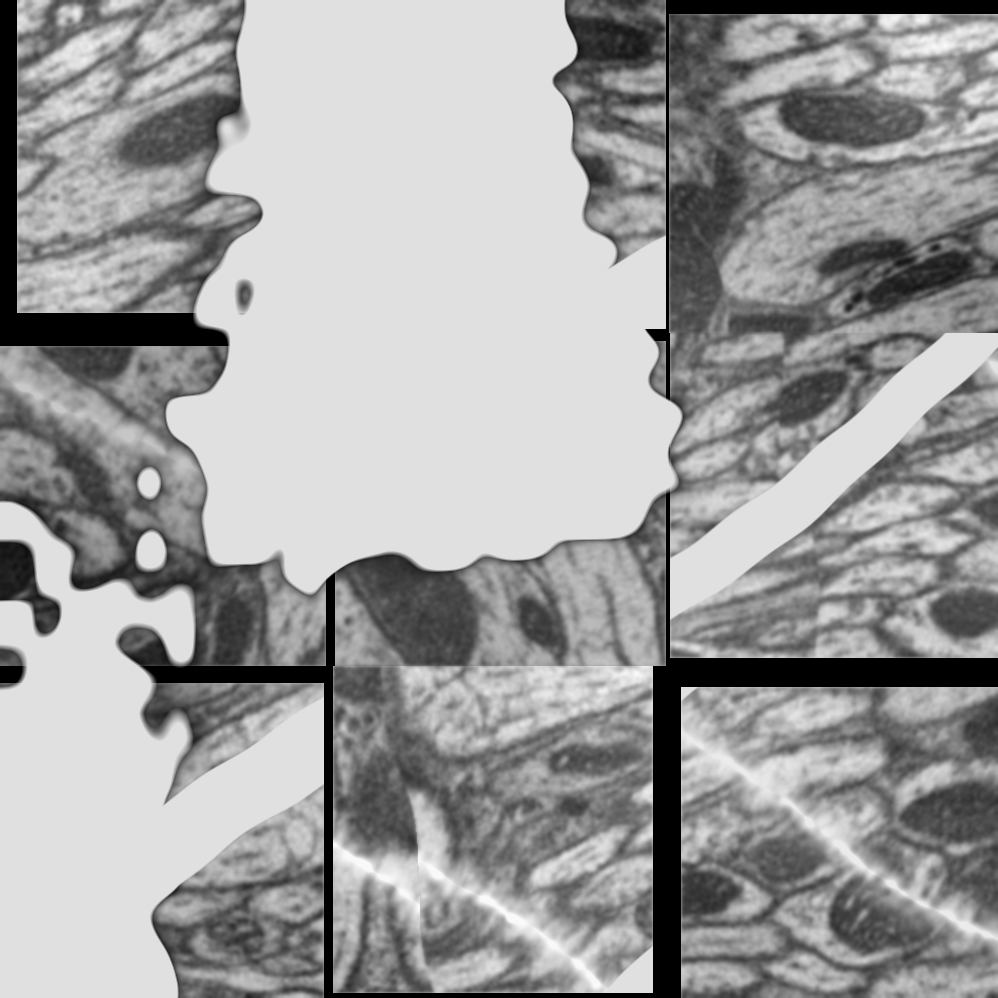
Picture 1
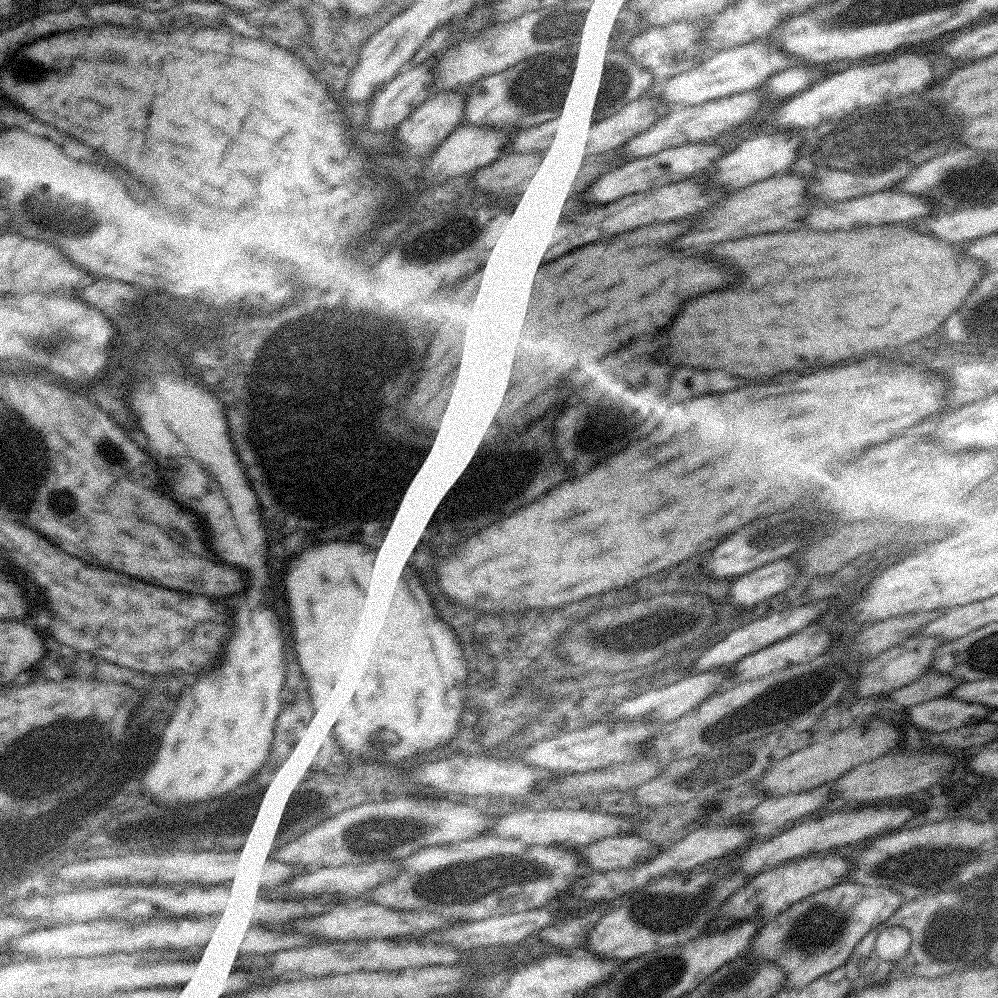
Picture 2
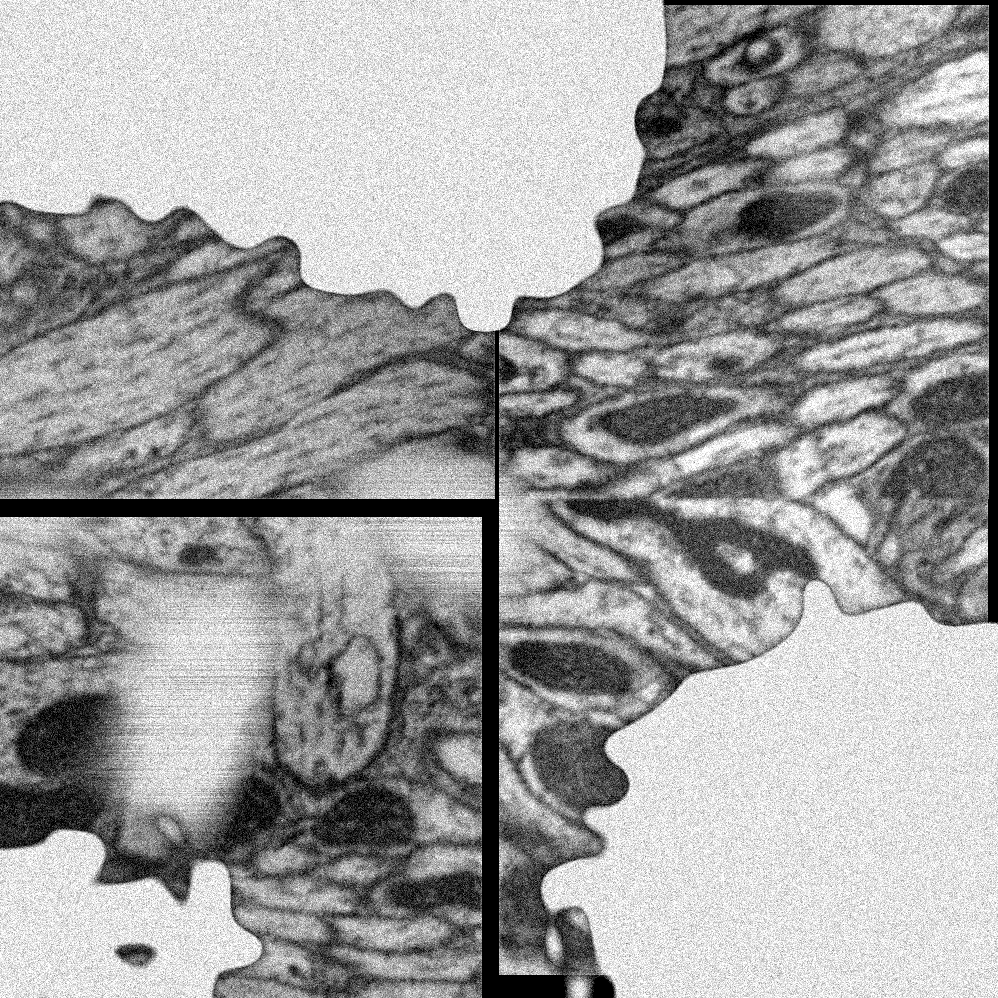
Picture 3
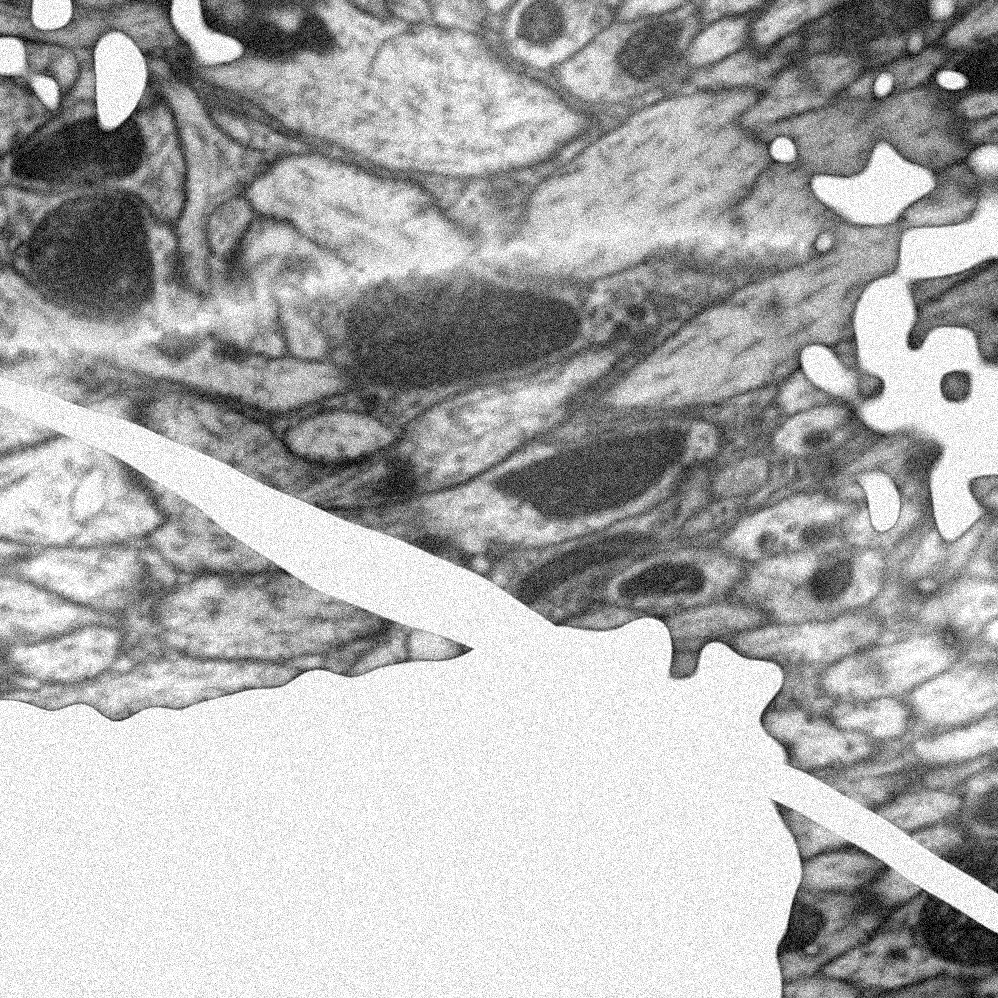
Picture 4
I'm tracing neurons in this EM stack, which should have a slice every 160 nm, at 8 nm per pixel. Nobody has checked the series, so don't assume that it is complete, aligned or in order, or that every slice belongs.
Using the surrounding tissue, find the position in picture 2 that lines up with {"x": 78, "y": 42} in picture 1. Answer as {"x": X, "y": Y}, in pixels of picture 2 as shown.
{"x": 692, "y": 168}

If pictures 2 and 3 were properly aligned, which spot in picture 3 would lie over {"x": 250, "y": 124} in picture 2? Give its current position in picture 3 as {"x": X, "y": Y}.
{"x": 777, "y": 587}

